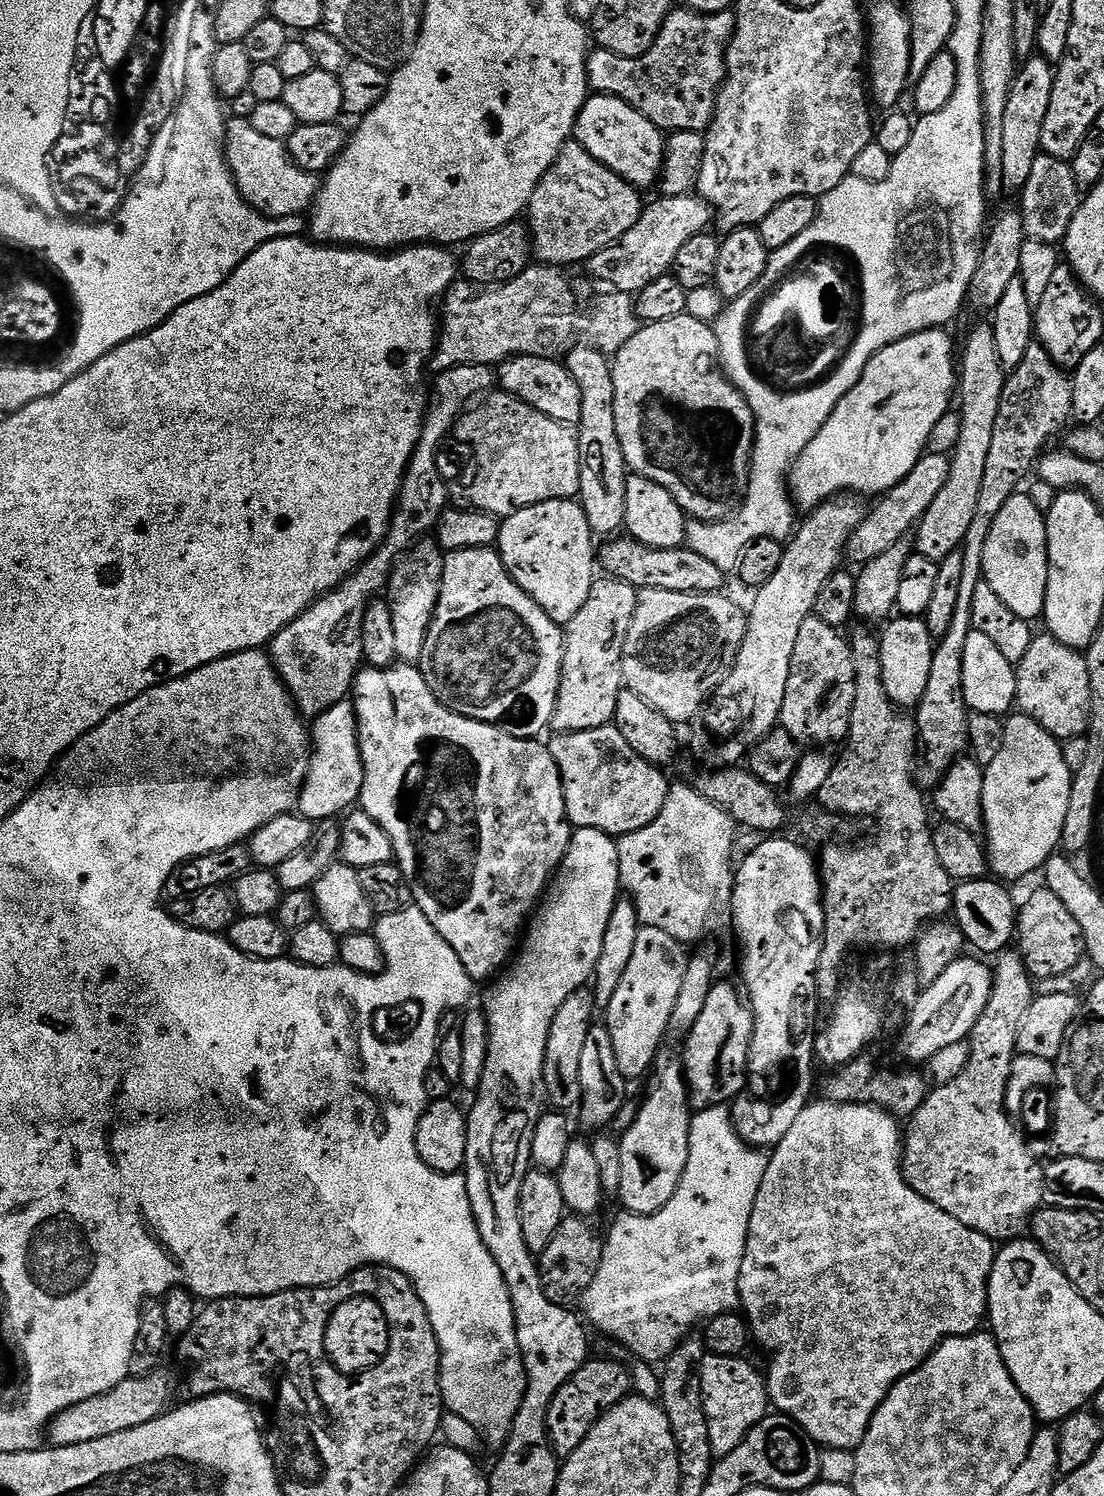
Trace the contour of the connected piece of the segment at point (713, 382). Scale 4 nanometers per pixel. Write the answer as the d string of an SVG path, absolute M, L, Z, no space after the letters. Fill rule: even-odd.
M687 314L664 321L645 323L632 338L615 349L616 360L611 361L612 377L614 378L614 420L618 426L618 442L622 446L625 465L635 475L645 476L658 486L670 490L670 494L678 502L678 506L689 517L711 522L727 520L744 503L748 492L750 470L752 469L752 447L756 445L756 416L748 405L748 399L741 394L728 378L720 362L720 347L716 337L716 329L707 320L699 320Z

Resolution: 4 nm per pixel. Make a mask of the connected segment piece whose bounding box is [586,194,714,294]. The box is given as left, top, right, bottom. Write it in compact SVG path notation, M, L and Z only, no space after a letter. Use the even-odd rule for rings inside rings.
M695 194L686 196L660 196L641 211L638 222L620 240L606 246L586 261L593 280L599 280L609 289L631 294L640 293L655 279L669 275L674 257L690 238L709 231L714 213L708 204Z

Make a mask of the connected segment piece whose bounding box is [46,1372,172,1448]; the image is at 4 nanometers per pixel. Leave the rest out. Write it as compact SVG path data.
M152 1372L149 1376L129 1375L128 1379L118 1382L114 1390L106 1394L98 1394L94 1398L86 1398L86 1402L78 1402L66 1410L53 1416L46 1429L47 1443L54 1448L65 1448L82 1442L94 1442L98 1438L106 1438L110 1434L122 1434L122 1430L134 1430L134 1426L142 1426L155 1416L161 1415L169 1407L168 1399L172 1396L172 1380L164 1372Z

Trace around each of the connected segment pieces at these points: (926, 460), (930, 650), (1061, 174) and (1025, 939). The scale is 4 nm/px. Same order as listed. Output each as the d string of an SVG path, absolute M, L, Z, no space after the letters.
M931 454L921 455L920 461L894 486L890 491L879 497L880 505L865 515L864 521L856 527L852 539L848 541L846 556L856 563L856 566L868 564L878 554L886 554L890 546L897 544L899 540L905 539L920 523L921 518L930 510L930 502L938 498L938 490L946 486L946 478L950 474L951 459L948 456L933 456Z
M897 615L887 621L886 627L885 632L879 633L882 684L897 708L912 710L919 705L922 694L926 694L926 681L930 678L930 662L934 662L937 641L930 634L928 623L918 616Z
M1041 154L1034 158L1030 178L1026 178L1024 191L1019 193L1018 211L1022 218L1024 235L1029 240L1059 245L1074 222L1074 214L1082 199L1082 190L1074 178L1074 170L1067 160Z
M1040 886L1025 904L1019 905L1016 936L1018 944L1020 940L1018 951L1028 965L1029 973L1037 981L1064 974L1086 956L1082 926L1075 921L1074 914L1066 910L1059 896L1047 886Z

